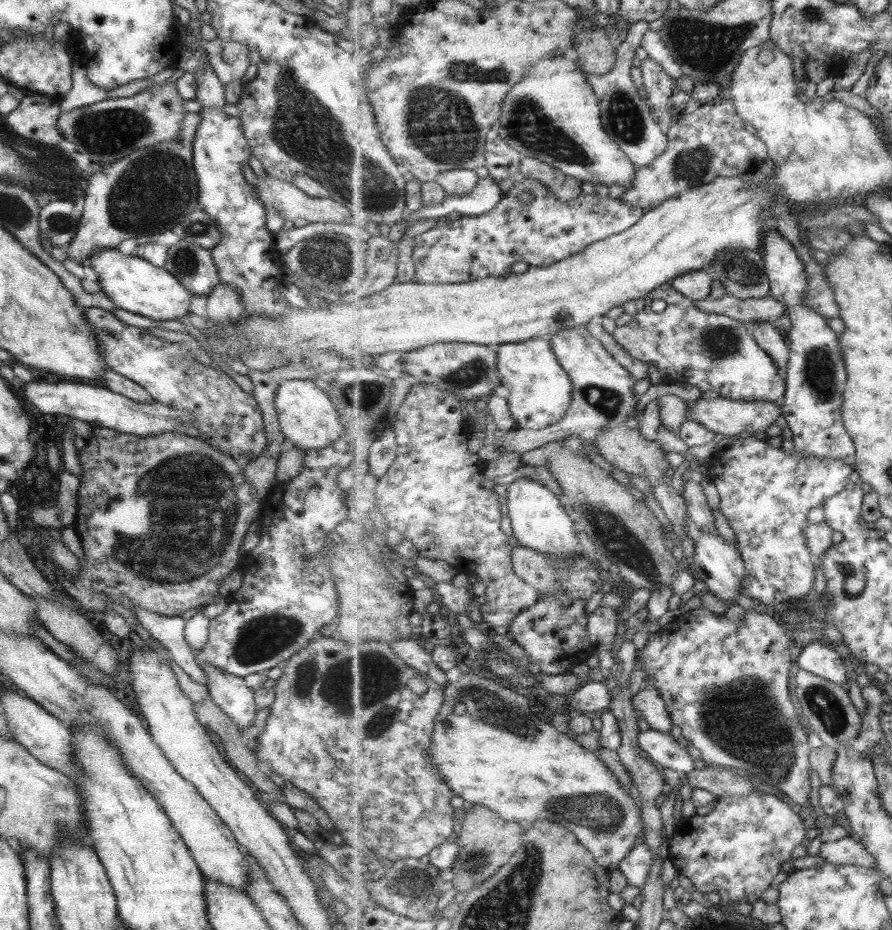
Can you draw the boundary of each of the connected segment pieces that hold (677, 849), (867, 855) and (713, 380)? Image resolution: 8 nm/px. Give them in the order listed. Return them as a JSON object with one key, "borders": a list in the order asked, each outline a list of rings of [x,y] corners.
{"borders":[[[[753,793],[747,796],[718,797],[712,804],[712,811],[706,815],[682,817],[669,838],[669,860],[677,868],[677,872],[689,878],[696,889],[702,893],[718,893],[720,903],[741,903],[749,901],[755,905],[771,886],[773,878],[781,872],[782,862],[791,860],[797,844],[803,845],[807,836],[804,818],[789,808],[777,796],[765,793]]],[[[856,836],[822,843],[819,855],[833,864],[853,864],[860,867],[876,868],[875,857]]],[[[671,282],[651,291],[645,299],[647,304],[663,300],[666,308],[662,312],[653,312],[648,305],[633,320],[616,327],[612,334],[613,341],[631,357],[649,364],[653,362],[665,380],[689,381],[707,396],[783,404],[786,377],[781,375],[774,357],[759,346],[753,334],[747,332],[747,323],[725,314],[705,312]]]]}

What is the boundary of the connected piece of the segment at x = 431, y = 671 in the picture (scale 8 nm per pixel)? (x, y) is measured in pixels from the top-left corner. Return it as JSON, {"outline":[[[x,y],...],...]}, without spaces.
{"outline":[[[417,637],[405,640],[398,639],[396,644],[393,643],[391,645],[407,664],[418,669],[419,672],[429,675],[443,686],[449,682],[447,681],[445,670],[435,664],[432,653],[421,647],[421,642]]]}

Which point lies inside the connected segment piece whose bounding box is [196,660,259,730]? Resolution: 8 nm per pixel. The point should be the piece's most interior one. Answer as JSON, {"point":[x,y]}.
{"point":[228,692]}

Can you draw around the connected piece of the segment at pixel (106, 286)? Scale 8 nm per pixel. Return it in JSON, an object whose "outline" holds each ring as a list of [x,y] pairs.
{"outline":[[[100,248],[86,261],[97,274],[100,291],[113,302],[115,308],[139,314],[151,320],[171,320],[186,316],[189,311],[189,294],[184,286],[163,267],[157,268],[138,256],[119,253],[117,248]]]}

